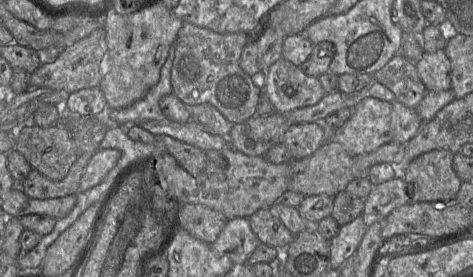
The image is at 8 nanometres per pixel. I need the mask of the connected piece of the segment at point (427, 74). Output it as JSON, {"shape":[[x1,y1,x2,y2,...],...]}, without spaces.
{"shape":[[445,49,436,52,424,52,420,61,415,63,418,75,427,91,446,91,451,89,451,63]]}

